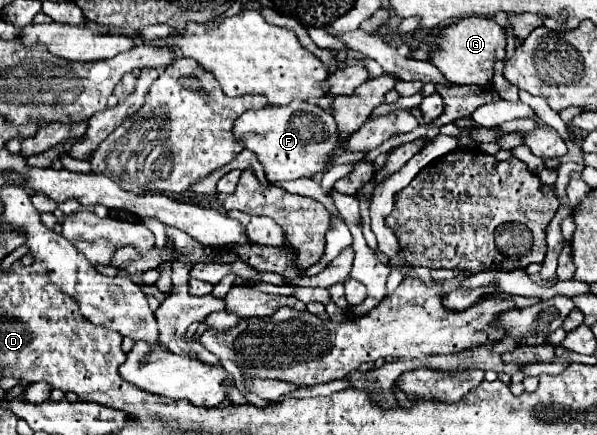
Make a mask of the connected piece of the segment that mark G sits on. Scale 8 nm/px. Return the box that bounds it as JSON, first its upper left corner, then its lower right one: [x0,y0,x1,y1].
[430,17,506,87]

